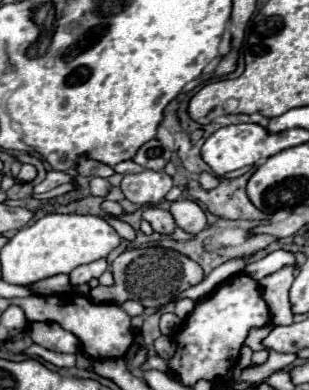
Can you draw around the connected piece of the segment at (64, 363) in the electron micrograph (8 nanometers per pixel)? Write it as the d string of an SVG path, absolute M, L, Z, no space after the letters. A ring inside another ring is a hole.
M30 345L30 347L24 349L22 353L28 355L28 357L34 357L34 355L36 355L36 357L40 357L40 359L44 359L44 361L56 365L56 367L74 367L74 365L76 365L76 357L74 357L74 355L52 353L52 351L48 351L48 349L40 347L40 345Z

